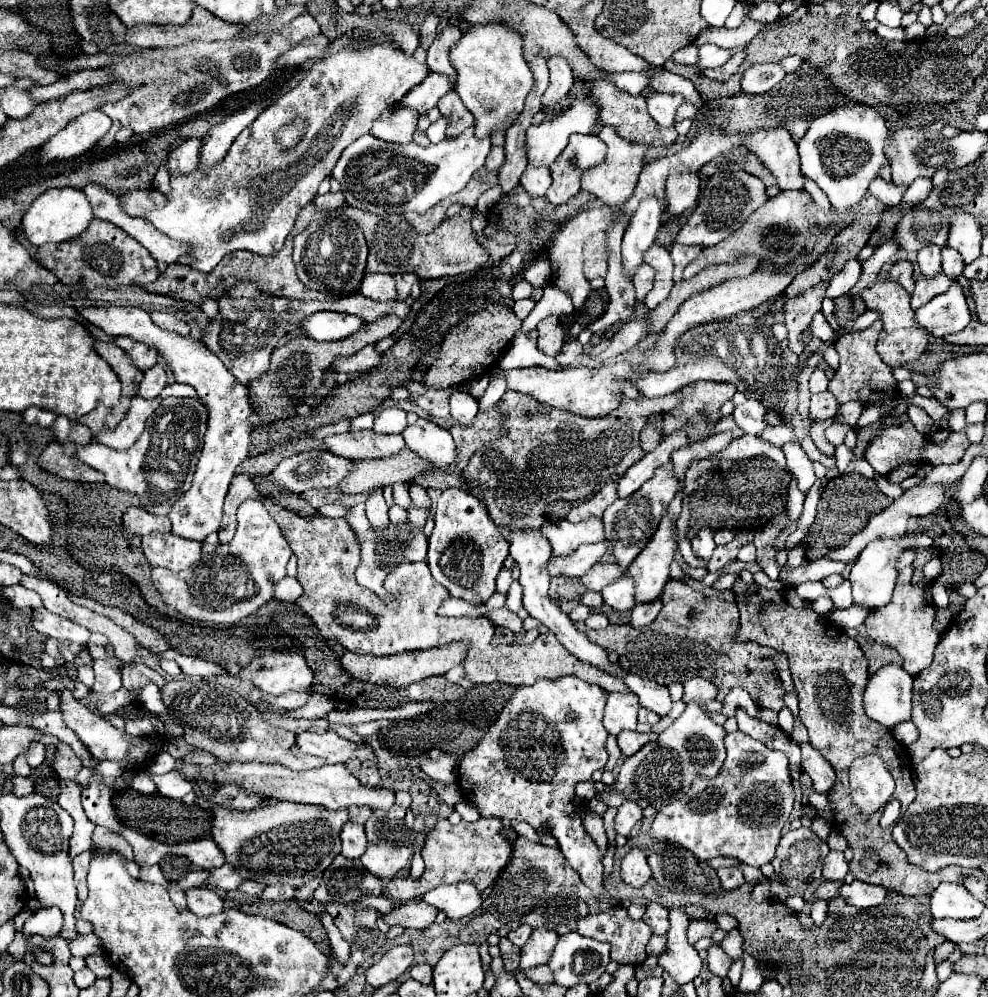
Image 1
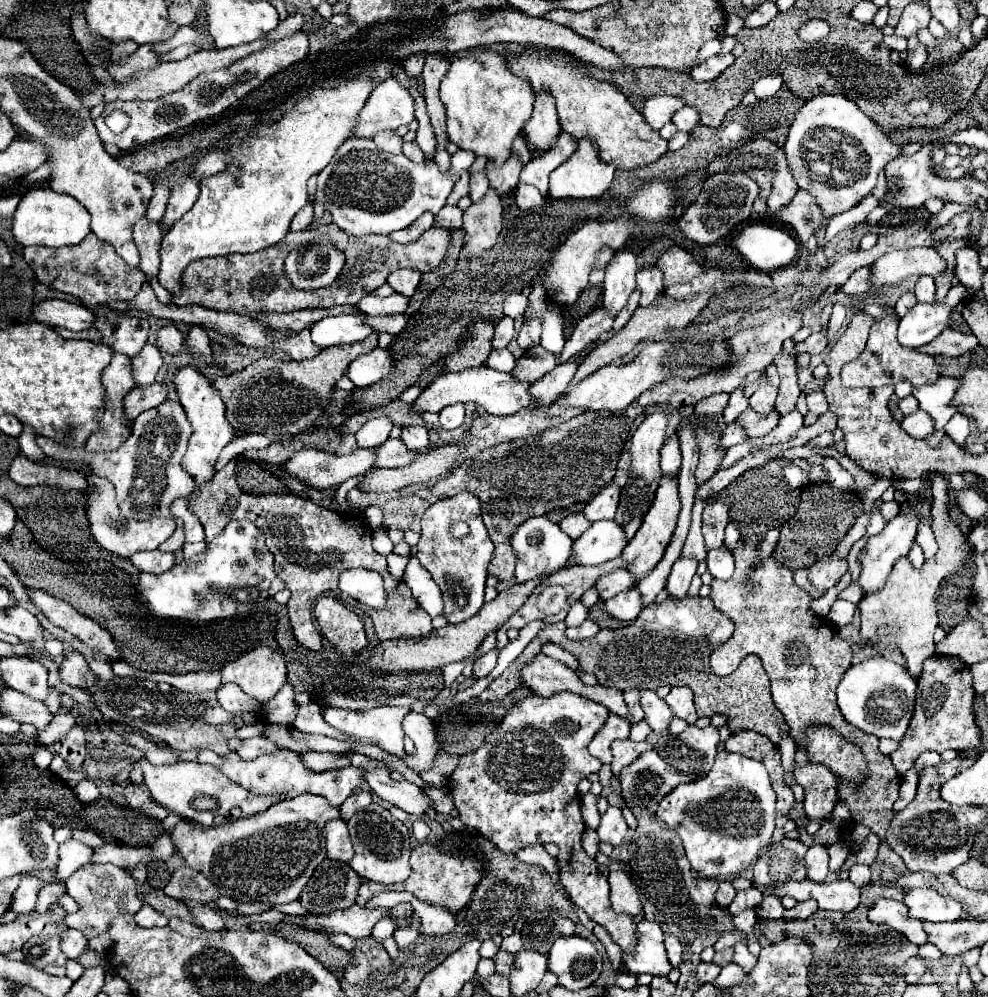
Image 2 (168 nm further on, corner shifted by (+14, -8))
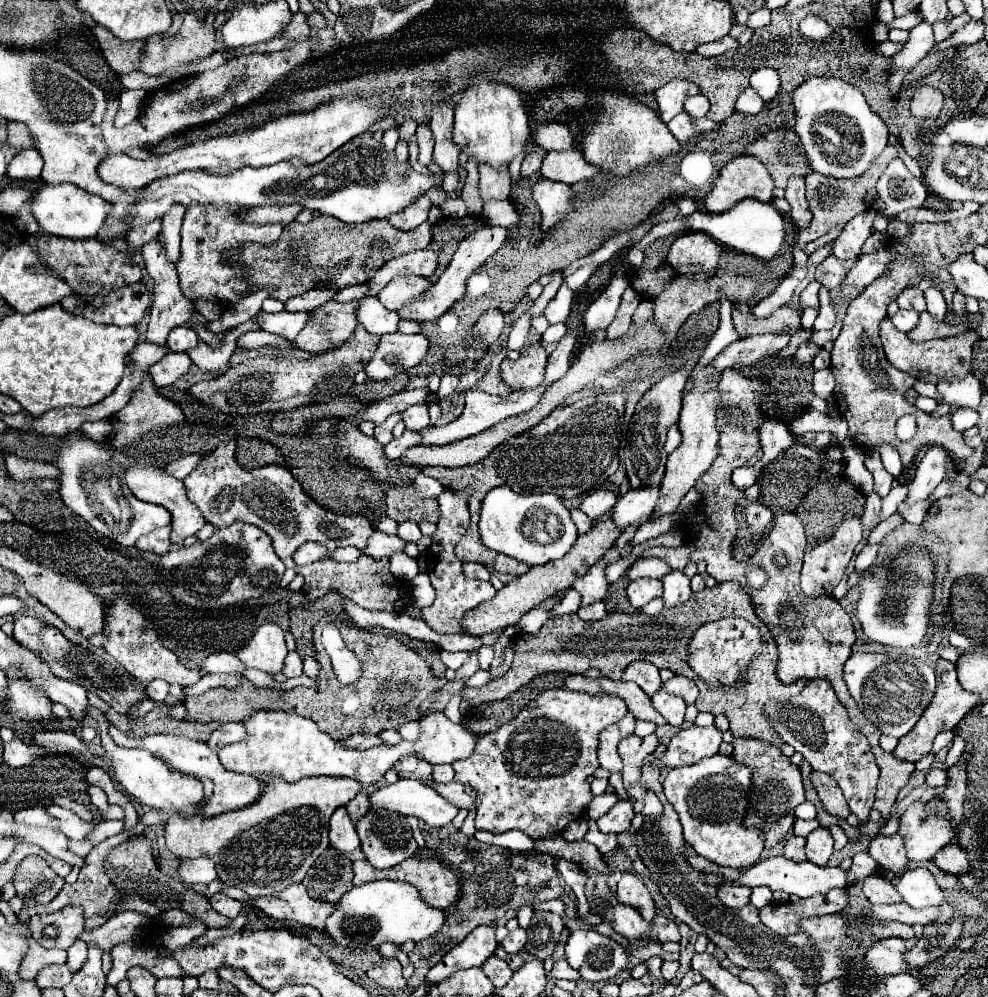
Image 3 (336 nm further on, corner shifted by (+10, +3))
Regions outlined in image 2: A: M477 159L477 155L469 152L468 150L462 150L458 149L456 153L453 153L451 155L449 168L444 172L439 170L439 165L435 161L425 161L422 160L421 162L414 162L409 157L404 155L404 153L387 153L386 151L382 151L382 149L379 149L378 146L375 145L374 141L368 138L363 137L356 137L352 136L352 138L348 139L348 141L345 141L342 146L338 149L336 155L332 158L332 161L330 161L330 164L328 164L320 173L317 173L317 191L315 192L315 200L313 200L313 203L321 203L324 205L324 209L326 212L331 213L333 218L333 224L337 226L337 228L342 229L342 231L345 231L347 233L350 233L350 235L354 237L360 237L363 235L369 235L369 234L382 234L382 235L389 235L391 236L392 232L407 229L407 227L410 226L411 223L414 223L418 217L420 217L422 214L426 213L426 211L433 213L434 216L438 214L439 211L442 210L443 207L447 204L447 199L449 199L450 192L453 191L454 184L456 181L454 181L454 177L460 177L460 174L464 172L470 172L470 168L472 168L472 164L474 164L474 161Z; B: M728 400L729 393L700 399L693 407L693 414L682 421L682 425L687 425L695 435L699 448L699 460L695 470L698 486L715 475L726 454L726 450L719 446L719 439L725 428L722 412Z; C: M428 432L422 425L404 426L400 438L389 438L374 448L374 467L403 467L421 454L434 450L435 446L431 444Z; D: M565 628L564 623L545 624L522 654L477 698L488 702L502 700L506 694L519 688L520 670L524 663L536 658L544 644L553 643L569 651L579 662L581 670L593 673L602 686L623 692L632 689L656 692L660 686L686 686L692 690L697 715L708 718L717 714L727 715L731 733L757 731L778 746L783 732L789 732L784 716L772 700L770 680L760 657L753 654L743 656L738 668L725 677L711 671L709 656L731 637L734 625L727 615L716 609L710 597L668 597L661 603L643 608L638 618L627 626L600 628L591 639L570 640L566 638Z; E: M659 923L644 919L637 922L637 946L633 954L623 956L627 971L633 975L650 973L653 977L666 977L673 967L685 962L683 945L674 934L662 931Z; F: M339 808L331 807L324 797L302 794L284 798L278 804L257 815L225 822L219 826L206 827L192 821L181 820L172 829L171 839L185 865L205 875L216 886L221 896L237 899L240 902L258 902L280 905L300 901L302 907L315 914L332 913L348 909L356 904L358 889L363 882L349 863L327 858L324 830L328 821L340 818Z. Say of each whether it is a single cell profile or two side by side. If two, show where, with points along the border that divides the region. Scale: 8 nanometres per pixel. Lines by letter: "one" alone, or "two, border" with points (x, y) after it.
A: one
B: one
C: two, border (398, 438), (410, 450), (414, 451), (424, 450), (431, 444)
D: one
E: two, border (666, 933), (663, 936), (663, 944), (667, 958), (673, 966)
F: two, border (326, 858), (315, 868), (297, 899)

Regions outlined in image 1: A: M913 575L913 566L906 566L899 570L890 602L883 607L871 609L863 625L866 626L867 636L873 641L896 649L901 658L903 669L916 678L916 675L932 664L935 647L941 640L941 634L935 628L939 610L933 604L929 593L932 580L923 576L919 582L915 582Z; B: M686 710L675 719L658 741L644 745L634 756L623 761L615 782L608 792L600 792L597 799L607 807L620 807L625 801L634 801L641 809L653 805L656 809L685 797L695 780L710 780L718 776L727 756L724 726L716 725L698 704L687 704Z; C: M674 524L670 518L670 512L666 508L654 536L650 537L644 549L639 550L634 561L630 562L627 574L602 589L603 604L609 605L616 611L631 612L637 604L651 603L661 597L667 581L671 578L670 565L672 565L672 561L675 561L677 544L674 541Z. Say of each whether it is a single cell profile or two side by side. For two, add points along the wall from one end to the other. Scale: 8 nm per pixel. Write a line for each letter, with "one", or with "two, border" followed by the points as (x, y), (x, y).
A: one
B: one
C: two, border (627, 573), (633, 581), (637, 603)

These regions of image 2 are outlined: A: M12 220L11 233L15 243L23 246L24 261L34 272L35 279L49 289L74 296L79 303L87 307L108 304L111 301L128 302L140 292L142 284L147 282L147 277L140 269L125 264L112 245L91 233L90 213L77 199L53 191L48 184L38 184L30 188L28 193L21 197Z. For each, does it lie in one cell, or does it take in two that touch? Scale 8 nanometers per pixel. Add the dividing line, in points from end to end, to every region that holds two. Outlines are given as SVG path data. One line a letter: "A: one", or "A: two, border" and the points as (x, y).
A: two, border (90, 231), (78, 244), (65, 245), (63, 247), (31, 245), (23, 248)

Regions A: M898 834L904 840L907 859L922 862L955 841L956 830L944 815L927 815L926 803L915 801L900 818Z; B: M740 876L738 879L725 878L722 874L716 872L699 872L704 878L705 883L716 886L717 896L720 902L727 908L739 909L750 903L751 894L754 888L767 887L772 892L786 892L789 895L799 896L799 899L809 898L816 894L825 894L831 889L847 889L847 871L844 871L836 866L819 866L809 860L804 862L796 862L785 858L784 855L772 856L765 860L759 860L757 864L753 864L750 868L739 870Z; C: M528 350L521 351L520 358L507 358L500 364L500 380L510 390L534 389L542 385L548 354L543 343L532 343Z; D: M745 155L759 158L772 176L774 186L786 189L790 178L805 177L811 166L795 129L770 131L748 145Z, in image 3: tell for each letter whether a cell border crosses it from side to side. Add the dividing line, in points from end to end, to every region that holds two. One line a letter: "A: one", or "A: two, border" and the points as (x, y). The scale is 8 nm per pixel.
A: one
B: two, border (718, 888), (723, 884), (738, 884), (747, 885), (752, 889)
C: one
D: one

